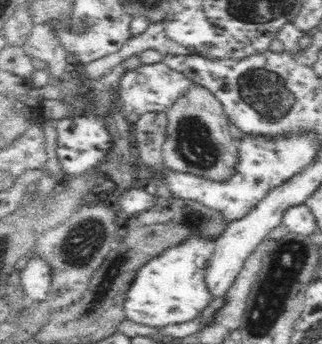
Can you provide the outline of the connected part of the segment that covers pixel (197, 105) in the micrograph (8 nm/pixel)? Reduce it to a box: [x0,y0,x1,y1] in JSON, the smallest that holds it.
[162,83,239,182]

